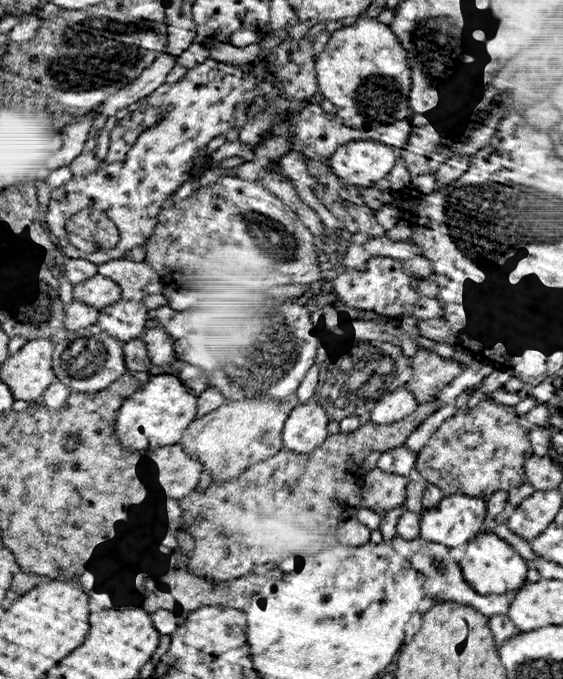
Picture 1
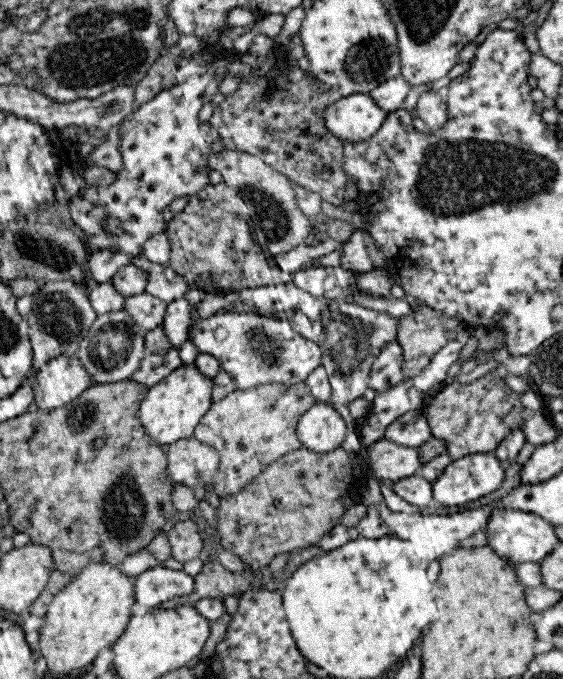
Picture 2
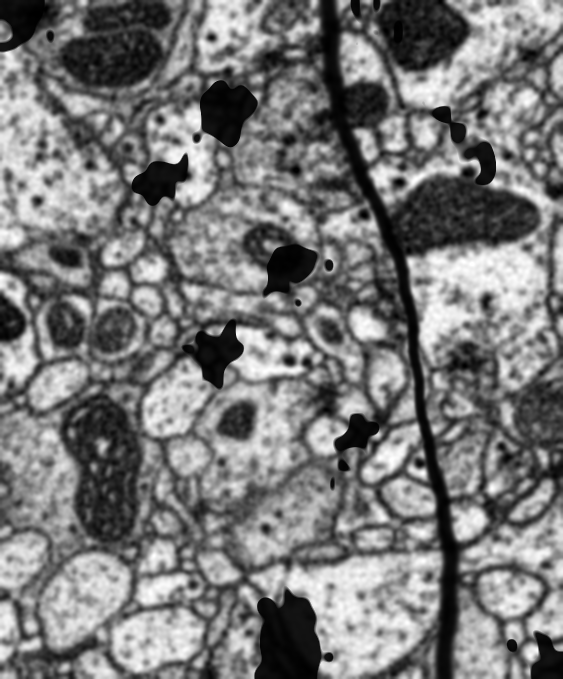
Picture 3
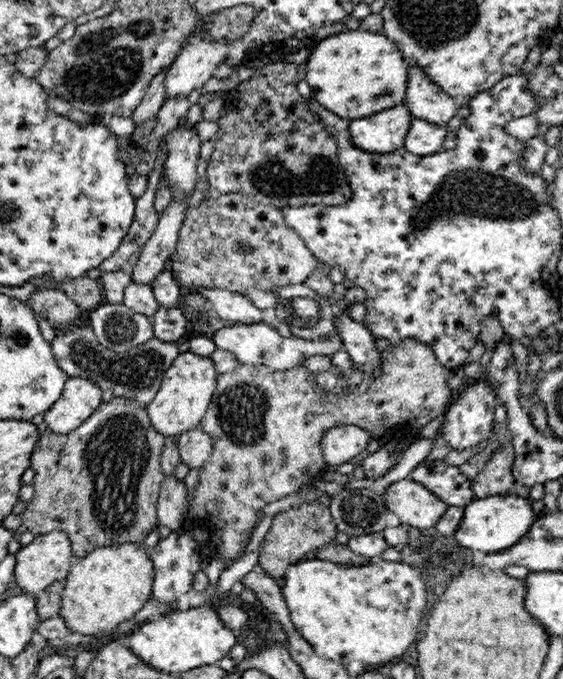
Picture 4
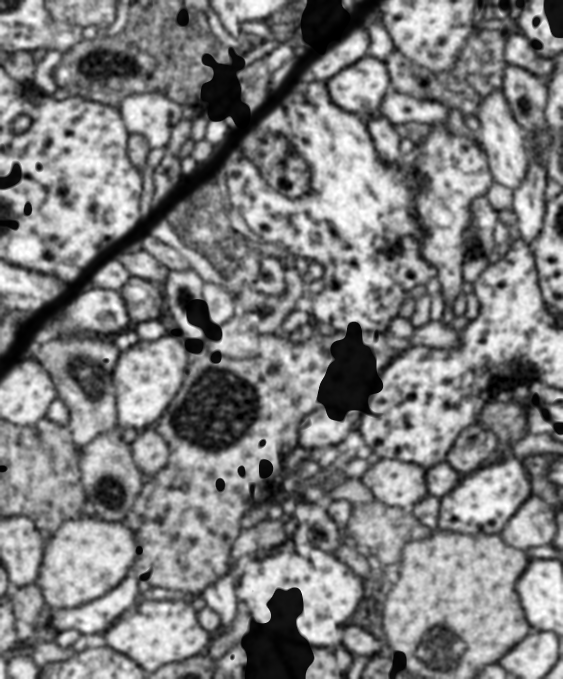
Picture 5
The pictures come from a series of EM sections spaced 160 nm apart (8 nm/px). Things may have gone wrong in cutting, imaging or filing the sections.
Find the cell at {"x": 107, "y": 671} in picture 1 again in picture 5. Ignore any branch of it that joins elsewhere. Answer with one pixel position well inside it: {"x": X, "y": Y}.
{"x": 155, "y": 633}

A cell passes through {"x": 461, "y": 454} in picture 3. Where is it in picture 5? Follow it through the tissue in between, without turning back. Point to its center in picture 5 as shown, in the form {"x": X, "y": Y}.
{"x": 477, "y": 443}

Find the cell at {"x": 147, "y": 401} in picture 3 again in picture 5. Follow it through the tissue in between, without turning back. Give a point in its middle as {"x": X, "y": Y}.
{"x": 150, "y": 375}

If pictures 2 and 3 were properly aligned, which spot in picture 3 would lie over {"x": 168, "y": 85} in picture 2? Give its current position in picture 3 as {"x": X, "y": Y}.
{"x": 177, "y": 84}

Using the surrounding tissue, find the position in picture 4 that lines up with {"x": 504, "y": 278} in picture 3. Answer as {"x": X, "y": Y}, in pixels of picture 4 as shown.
{"x": 526, "y": 265}

